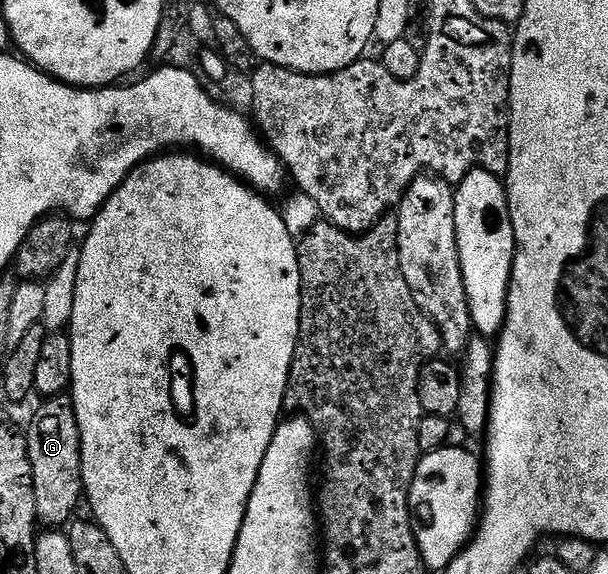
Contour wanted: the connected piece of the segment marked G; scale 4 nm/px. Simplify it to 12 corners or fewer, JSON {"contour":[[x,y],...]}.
{"contour":[[42,401],[25,428],[36,513],[62,529],[84,499],[74,401]]}

